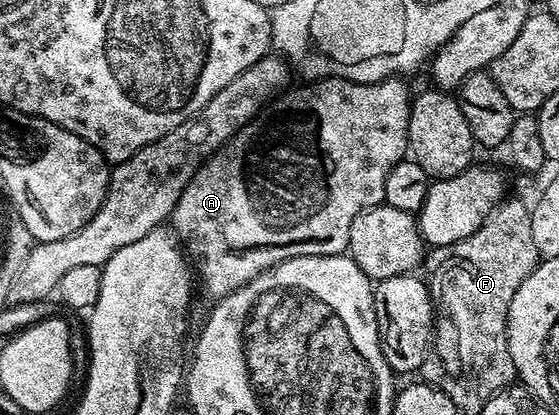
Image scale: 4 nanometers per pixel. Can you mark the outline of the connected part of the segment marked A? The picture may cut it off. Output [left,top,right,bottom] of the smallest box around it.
[171,78,411,298]

